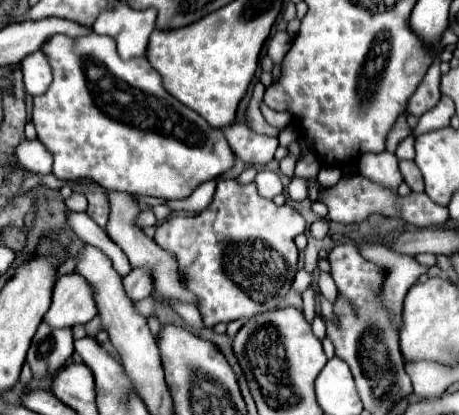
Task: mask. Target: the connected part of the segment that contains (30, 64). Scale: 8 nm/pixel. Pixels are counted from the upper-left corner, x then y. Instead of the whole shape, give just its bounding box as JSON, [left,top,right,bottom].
[21,51,53,97]

